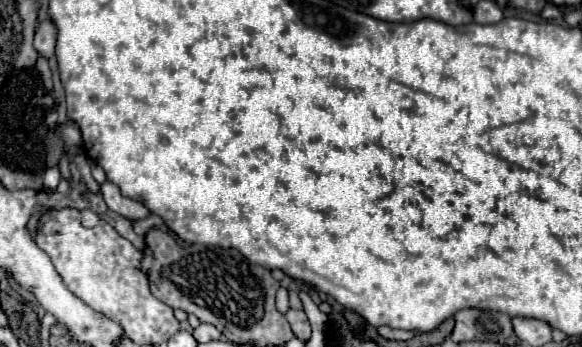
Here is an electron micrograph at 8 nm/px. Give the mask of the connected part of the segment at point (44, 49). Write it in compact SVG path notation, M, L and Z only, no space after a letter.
M49 20L41 22L41 26L37 28L33 44L35 44L37 54L43 56L45 60L49 60L55 54L55 26Z

